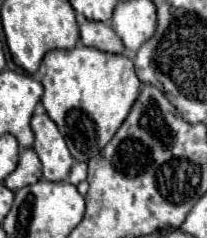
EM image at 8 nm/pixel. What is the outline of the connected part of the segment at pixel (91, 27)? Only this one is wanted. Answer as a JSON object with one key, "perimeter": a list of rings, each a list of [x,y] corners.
{"perimeter":[[[83,21],[81,23],[81,41],[87,47],[105,51],[105,53],[125,53],[123,41],[113,33],[113,29],[107,23],[101,21]]]}

